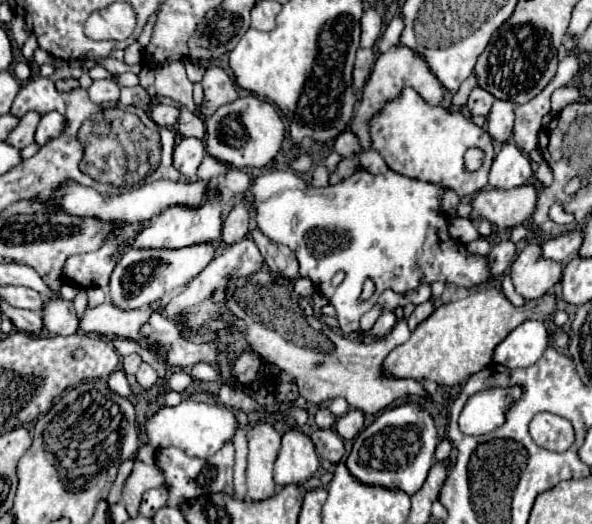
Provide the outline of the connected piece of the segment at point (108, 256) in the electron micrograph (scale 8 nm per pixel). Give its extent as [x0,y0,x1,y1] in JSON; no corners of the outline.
[63,237,119,291]

